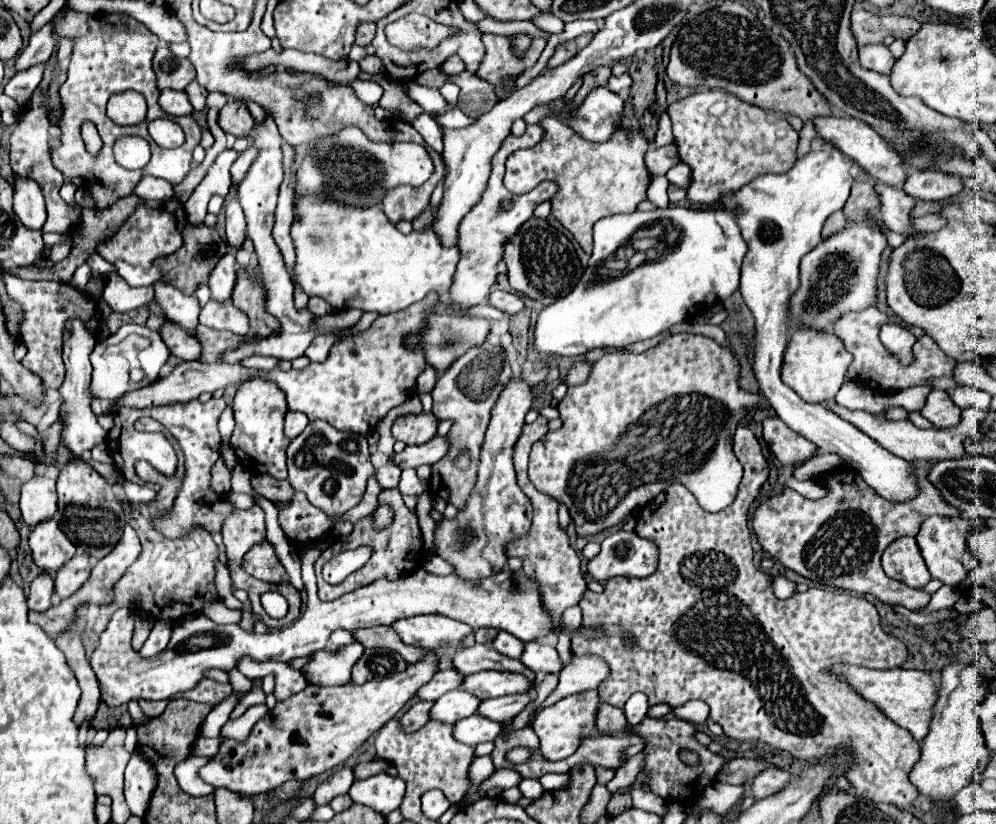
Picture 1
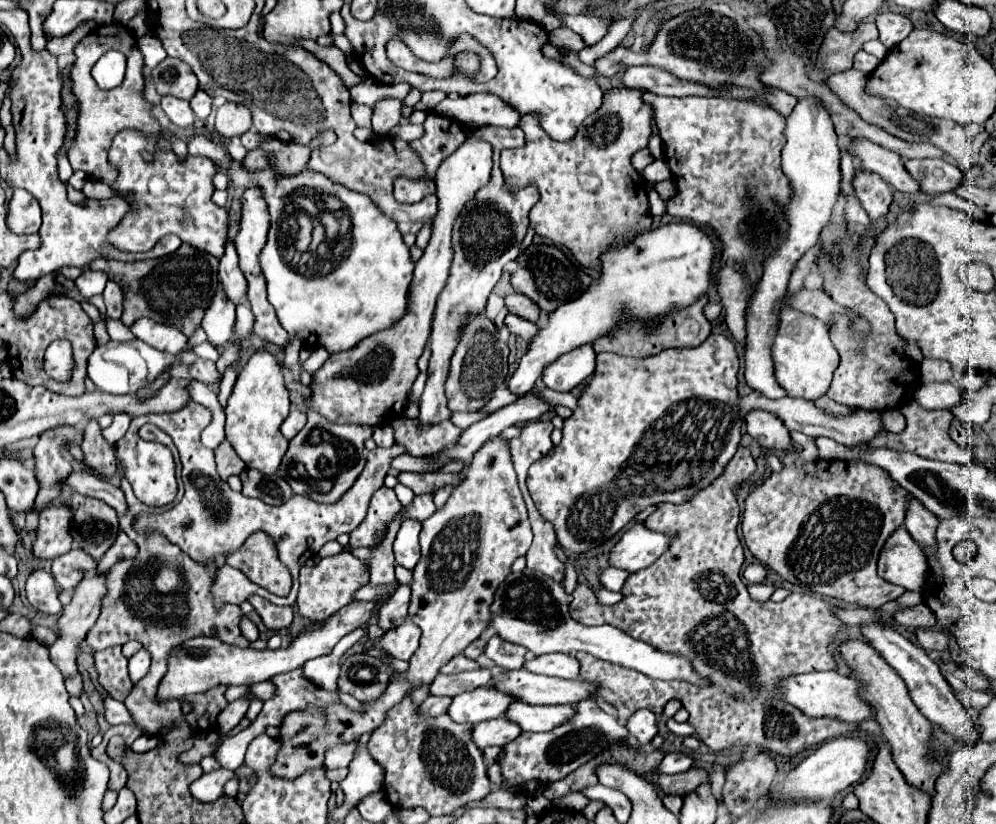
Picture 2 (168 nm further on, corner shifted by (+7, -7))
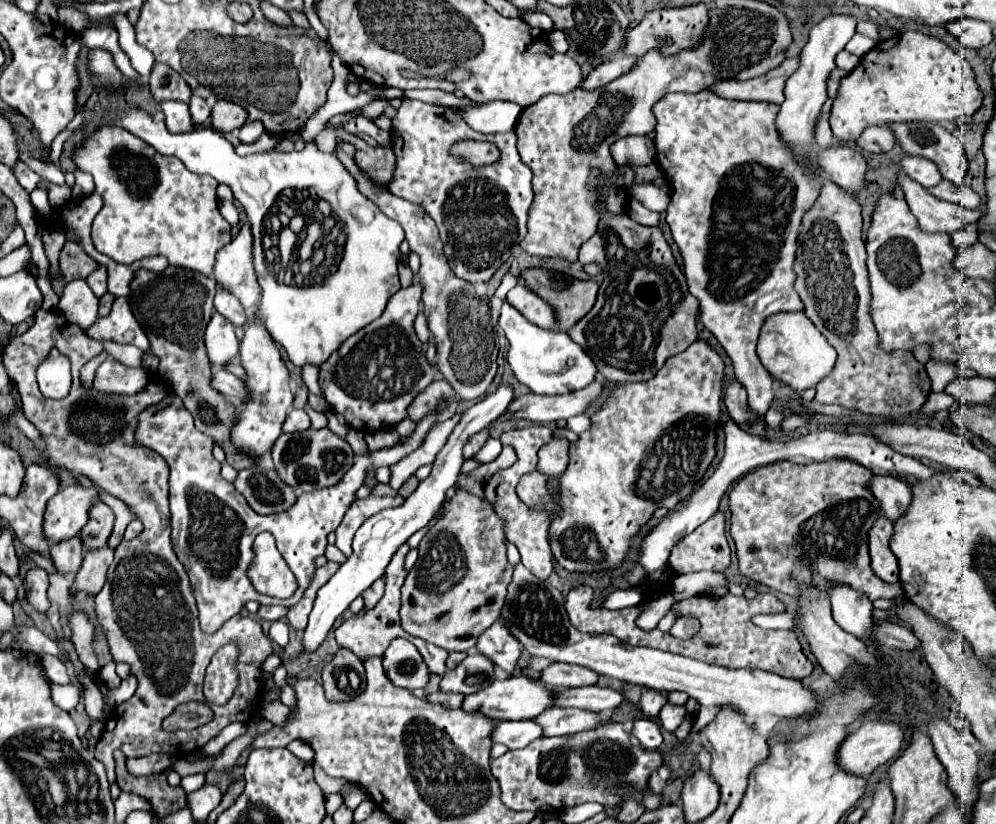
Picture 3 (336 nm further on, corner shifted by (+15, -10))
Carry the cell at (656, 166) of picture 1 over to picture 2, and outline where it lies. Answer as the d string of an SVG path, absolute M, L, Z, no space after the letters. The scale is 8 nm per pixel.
M644 147L644 149L640 149L640 151L636 151L634 155L632 155L632 165L634 165L634 169L636 171L642 171L648 163L652 163L654 161L654 157L650 155L650 151L648 151L648 147Z

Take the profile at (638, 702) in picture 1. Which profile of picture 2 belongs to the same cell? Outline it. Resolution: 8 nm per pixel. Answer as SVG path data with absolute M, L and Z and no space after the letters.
M636 711L630 719L626 729L630 731L632 737L636 737L640 741L640 745L648 745L656 733L658 733L658 725L656 725L656 715L652 711Z

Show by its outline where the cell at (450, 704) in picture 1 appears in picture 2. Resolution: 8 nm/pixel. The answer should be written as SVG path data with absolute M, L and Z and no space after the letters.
M480 687L476 691L466 691L464 695L456 695L448 709L448 715L456 723L480 723L496 717L504 717L508 707L516 701L516 697L498 691L494 687Z

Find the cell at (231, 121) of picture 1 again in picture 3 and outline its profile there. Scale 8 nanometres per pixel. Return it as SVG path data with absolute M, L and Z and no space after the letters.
M218 100L216 106L212 108L212 128L222 132L222 134L228 134L240 126L244 126L246 122L246 110L238 104L232 104L232 102L226 102L226 100Z

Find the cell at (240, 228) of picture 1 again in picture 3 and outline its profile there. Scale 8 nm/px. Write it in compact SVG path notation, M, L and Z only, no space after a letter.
M220 286L214 296L214 308L222 316L226 316L236 328L246 322L246 310L240 306L240 302L236 302L236 298L232 298L232 294L228 294L228 290L220 290Z

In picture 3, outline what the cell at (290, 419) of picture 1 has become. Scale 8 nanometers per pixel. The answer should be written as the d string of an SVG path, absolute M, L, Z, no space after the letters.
M292 408L282 424L282 432L298 432L298 430L306 430L308 426L310 426L308 414L300 408Z

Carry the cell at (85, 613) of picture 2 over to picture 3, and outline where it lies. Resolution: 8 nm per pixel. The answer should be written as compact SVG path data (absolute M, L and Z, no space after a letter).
M108 546L88 552L82 568L78 570L72 586L70 586L70 598L78 596L80 592L84 592L86 596L96 596L106 580L106 570L112 564L114 558L114 550L110 550Z

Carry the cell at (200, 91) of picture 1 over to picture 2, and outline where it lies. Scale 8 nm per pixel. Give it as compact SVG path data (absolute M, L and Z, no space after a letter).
M198 91L192 99L190 99L190 105L192 105L192 111L196 113L196 117L200 121L204 121L208 115L210 115L210 107L212 107L212 97L204 91Z

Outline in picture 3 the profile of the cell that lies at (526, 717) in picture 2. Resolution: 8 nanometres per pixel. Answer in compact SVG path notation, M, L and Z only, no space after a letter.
M552 708L544 710L536 718L538 726L544 726L544 736L568 736L602 724L602 718L596 712L578 710L578 708Z

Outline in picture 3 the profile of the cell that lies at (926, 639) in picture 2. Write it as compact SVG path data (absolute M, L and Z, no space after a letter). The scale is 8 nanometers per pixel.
M882 622L876 624L874 638L882 648L894 648L894 650L918 650L920 640L908 630L906 626L894 624L894 622Z

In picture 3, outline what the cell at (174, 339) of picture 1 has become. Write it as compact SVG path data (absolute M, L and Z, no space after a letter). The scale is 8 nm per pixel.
M214 370L212 372L212 384L210 384L214 390L218 390L220 394L224 396L230 396L230 398L236 398L238 404L246 398L246 388L244 388L244 382L238 380L234 374L226 372L226 370Z

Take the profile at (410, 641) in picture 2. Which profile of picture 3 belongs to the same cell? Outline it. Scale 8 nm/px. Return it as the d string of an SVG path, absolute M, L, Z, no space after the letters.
M396 638L388 646L388 674L396 686L414 690L424 688L428 682L428 668L416 646L404 638Z

